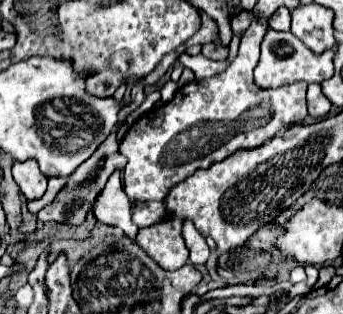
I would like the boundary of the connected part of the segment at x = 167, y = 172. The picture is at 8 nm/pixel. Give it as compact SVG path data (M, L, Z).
M253 19L245 35L241 37L239 55L231 61L225 73L205 81L191 81L183 85L181 89L177 89L175 97L169 103L151 109L149 113L141 115L137 123L129 127L127 135L119 145L119 151L123 157L127 157L127 165L123 169L123 189L131 201L141 201L141 203L163 201L167 191L181 179L193 175L195 169L209 167L209 163L221 161L227 155L235 153L237 149L259 147L279 131L287 129L289 125L301 123L307 117L307 105L305 105L307 83L285 85L279 87L277 91L263 91L253 83L253 69L259 61L259 45L265 31L267 31L267 19Z

